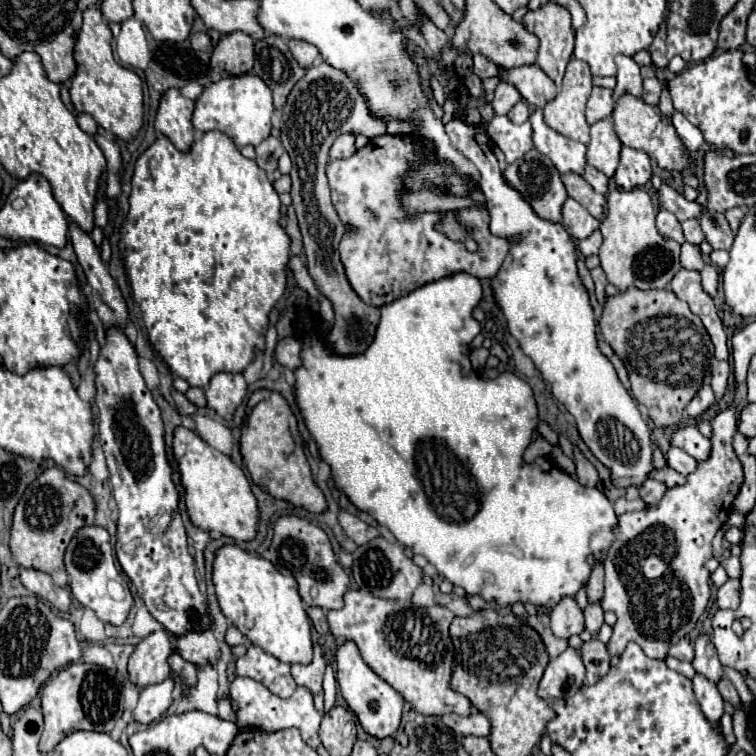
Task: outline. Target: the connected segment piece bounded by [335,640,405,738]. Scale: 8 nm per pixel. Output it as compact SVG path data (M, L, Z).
M347 640L341 644L335 652L337 662L337 682L341 688L341 694L347 702L347 706L355 712L359 724L363 730L377 738L393 736L401 724L401 712L403 712L403 696L395 692L383 678L379 678L361 658L361 652L353 640Z

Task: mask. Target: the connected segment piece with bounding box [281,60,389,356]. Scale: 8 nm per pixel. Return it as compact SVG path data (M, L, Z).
M317 60L313 66L307 68L305 76L293 86L283 108L281 142L293 162L291 198L303 236L307 268L321 294L327 296L333 304L335 326L327 336L327 344L335 354L343 356L361 354L369 348L375 328L379 324L379 308L363 304L363 300L355 296L353 288L345 278L343 264L337 252L339 240L345 234L345 226L341 224L331 204L325 168L329 162L329 148L339 134L357 132L367 138L375 138L387 132L387 122L389 116L375 116L371 112L367 98L347 76L347 72L333 68L325 60Z

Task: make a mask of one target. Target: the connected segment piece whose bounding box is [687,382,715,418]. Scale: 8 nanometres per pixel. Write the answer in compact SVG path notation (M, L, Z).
M703 382L701 388L697 390L697 394L693 396L693 400L687 404L687 412L691 418L699 418L713 402L715 402L715 394L711 390L711 384Z

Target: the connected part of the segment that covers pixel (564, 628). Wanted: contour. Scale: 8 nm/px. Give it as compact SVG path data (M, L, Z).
M563 596L557 606L551 608L551 630L559 638L569 638L571 634L581 634L583 612L573 596Z

